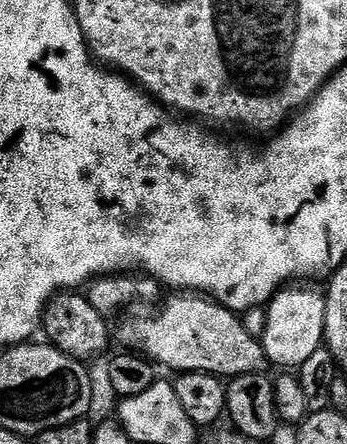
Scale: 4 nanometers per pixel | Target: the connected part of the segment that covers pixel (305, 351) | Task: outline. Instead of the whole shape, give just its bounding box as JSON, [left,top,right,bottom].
[262,287,326,369]

